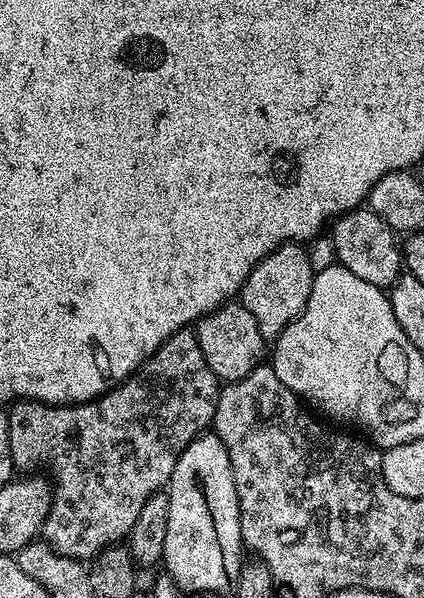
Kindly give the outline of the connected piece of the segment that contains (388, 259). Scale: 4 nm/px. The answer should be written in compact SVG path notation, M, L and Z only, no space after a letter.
M358 209L338 215L331 224L331 236L337 254L336 262L351 269L351 273L367 281L367 285L389 289L401 278L403 264L398 236L387 225L387 221L380 219L373 211Z

